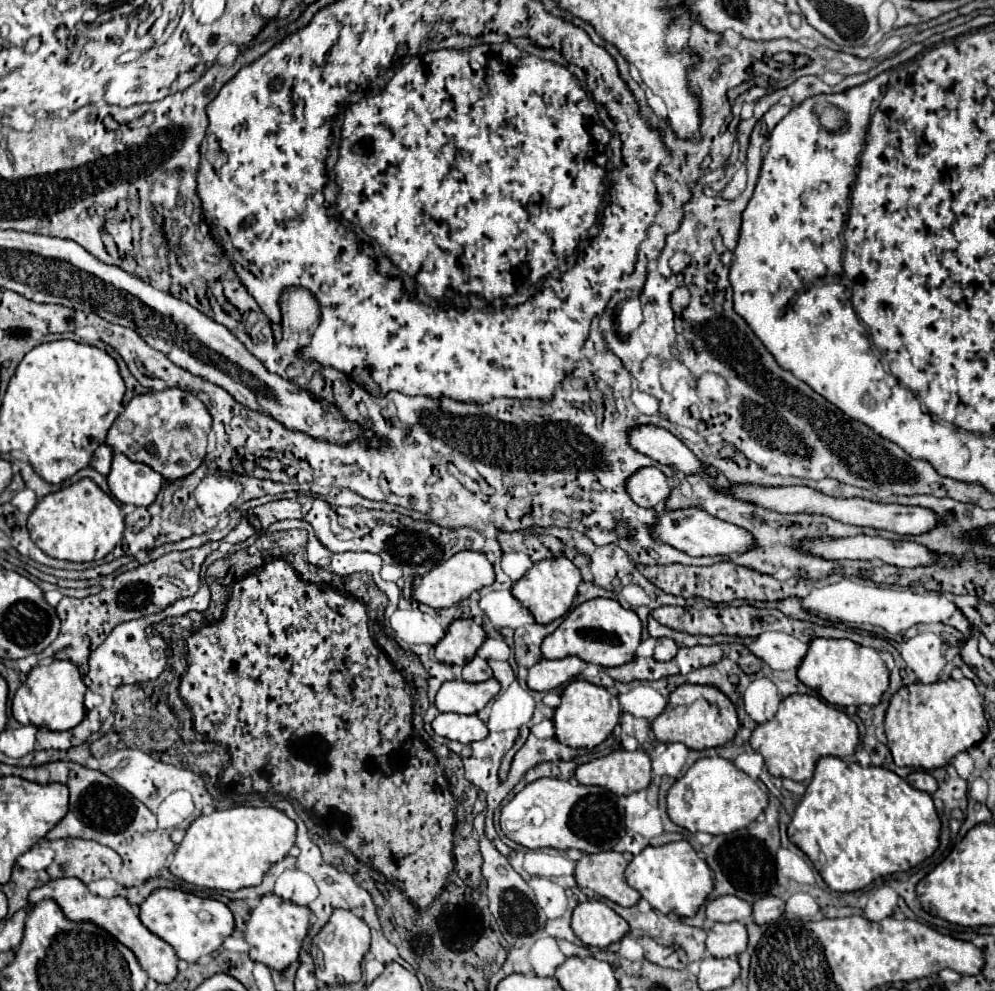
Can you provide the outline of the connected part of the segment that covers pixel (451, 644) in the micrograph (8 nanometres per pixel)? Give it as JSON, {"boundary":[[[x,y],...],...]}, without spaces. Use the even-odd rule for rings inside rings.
{"boundary":[[[455,619],[445,637],[435,645],[435,657],[449,665],[467,665],[481,643],[485,641],[485,631],[473,619]]]}

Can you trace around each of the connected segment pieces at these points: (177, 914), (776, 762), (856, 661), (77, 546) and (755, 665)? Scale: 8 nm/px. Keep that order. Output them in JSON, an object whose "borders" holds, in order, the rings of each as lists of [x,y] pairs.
{"borders":[[[[155,889],[141,905],[139,905],[141,921],[143,925],[165,939],[177,953],[179,959],[185,959],[187,963],[195,963],[201,955],[209,955],[215,949],[221,947],[221,943],[233,933],[233,913],[231,909],[217,901],[207,897],[197,897],[193,893],[185,893],[181,889]]],[[[789,695],[789,697],[785,697],[779,705],[777,715],[767,723],[759,723],[751,735],[751,747],[763,755],[765,765],[773,777],[781,777],[781,779],[789,777],[789,779],[801,781],[801,783],[807,783],[813,777],[813,769],[815,769],[815,763],[819,757],[833,755],[833,757],[843,759],[843,757],[853,755],[857,745],[859,745],[857,725],[843,711],[827,705],[825,701],[821,701],[819,697],[813,697],[813,695]]],[[[813,639],[797,677],[807,687],[815,689],[827,703],[837,707],[877,705],[889,685],[889,671],[879,653],[849,639]]],[[[85,477],[69,487],[45,495],[29,515],[27,529],[33,543],[47,555],[65,561],[95,561],[103,559],[123,537],[125,521],[119,505],[93,479]]],[[[745,651],[745,653],[739,657],[739,667],[741,667],[747,675],[753,675],[753,673],[757,673],[757,671],[761,669],[761,659]]]]}

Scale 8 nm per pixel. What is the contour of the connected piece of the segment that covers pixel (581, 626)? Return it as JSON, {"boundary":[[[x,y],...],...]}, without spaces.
{"boundary":[[[591,599],[583,605],[575,607],[563,623],[545,637],[541,651],[545,659],[563,659],[569,655],[577,655],[587,663],[595,663],[601,667],[617,667],[635,657],[635,649],[641,641],[641,621],[633,609],[625,609],[619,601],[613,599]]]}

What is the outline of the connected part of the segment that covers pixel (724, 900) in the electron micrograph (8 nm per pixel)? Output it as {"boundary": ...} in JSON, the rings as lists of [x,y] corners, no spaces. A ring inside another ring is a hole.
{"boundary":[[[727,895],[717,897],[707,903],[707,921],[741,921],[743,917],[749,917],[753,911],[751,903],[743,903],[743,899]]]}

